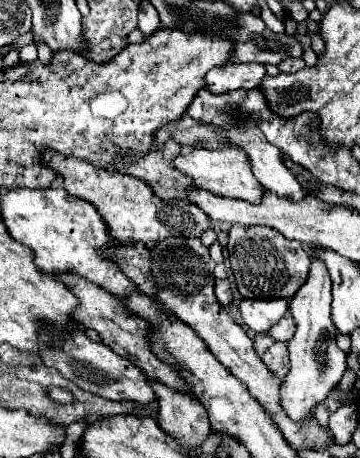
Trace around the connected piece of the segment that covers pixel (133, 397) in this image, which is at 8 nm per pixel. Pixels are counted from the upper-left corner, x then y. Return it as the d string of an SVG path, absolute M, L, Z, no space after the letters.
M76 331L76 335L72 335L72 343L64 343L64 347L52 347L52 351L44 349L40 357L44 359L44 363L48 363L48 367L56 367L62 377L76 383L84 391L112 401L132 401L138 405L150 405L152 401L156 401L156 393L140 367L136 367L128 357L112 351L108 345L94 343L82 331Z

